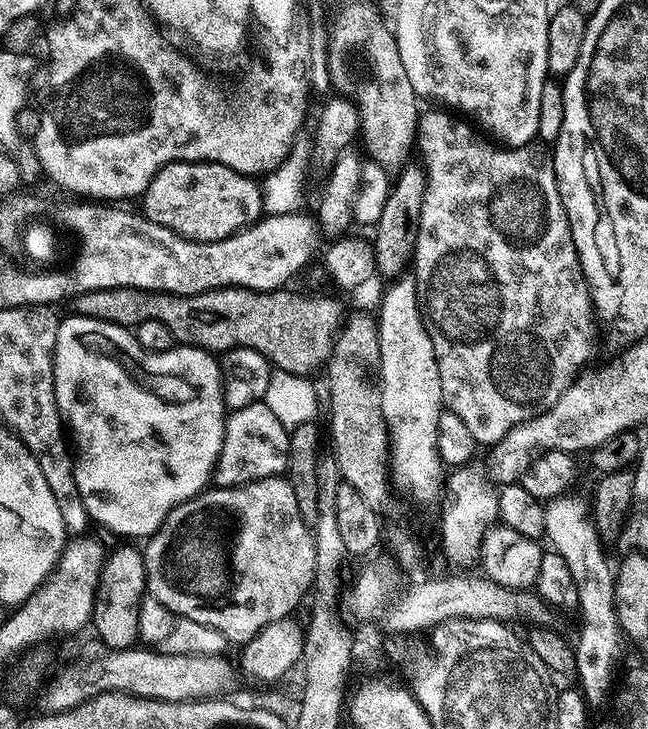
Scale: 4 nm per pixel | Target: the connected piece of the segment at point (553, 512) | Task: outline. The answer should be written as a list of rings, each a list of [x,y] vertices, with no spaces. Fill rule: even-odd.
[[[563,494],[547,501],[546,530],[544,536],[549,540],[551,551],[559,554],[570,566],[570,574],[574,574],[574,586],[578,590],[578,612],[584,615],[584,626],[580,630],[580,641],[574,644],[577,658],[578,687],[589,705],[596,706],[604,699],[609,699],[617,679],[616,667],[620,664],[620,640],[622,633],[616,620],[614,604],[614,586],[616,577],[613,565],[608,565],[604,557],[605,545],[601,543],[599,534],[592,521],[590,504],[580,496]]]

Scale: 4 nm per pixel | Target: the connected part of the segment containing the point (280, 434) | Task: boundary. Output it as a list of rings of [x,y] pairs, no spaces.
[[[262,402],[229,411],[224,422],[222,450],[216,459],[216,467],[212,470],[211,483],[218,488],[233,488],[262,478],[281,475],[288,467],[288,433],[289,429],[284,428],[282,422],[278,422],[278,417],[271,412],[270,406]]]

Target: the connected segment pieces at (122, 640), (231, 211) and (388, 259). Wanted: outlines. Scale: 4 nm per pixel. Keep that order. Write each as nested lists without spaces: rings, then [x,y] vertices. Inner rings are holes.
[[[139,547],[118,548],[113,554],[111,551],[100,576],[102,595],[95,607],[94,626],[96,624],[96,632],[100,635],[97,636],[99,643],[106,645],[107,648],[131,648],[140,640],[140,603],[146,599],[147,587],[143,551]]]
[[[180,160],[177,164],[168,164],[150,182],[142,197],[142,215],[158,226],[166,226],[183,240],[193,240],[199,244],[218,242],[241,232],[249,224],[256,223],[263,213],[263,202],[260,197],[261,185],[251,176],[230,170],[230,166],[210,164],[207,160]]]
[[[407,165],[401,169],[393,181],[390,195],[387,196],[385,209],[373,227],[372,245],[375,250],[375,266],[377,273],[386,280],[394,280],[405,273],[411,265],[416,253],[417,230],[425,194],[424,169],[419,165]]]

